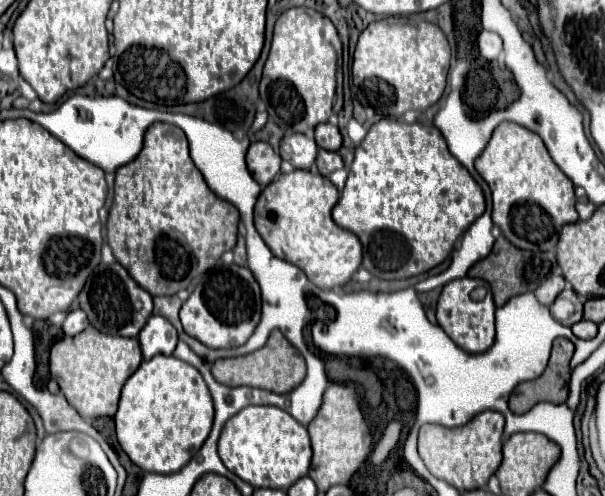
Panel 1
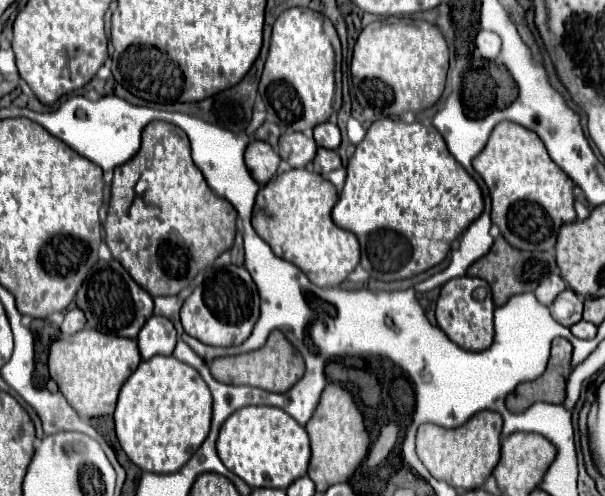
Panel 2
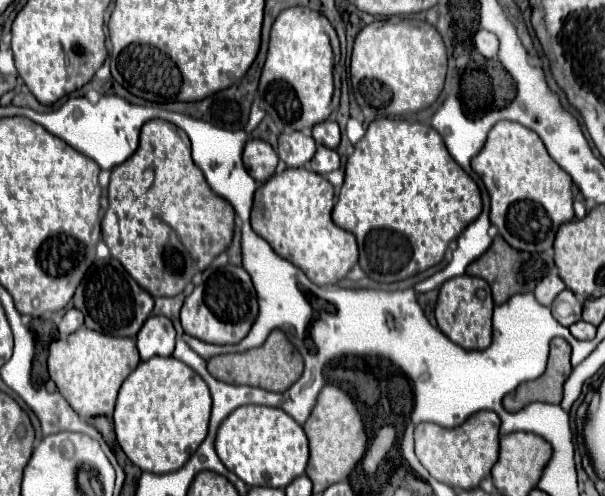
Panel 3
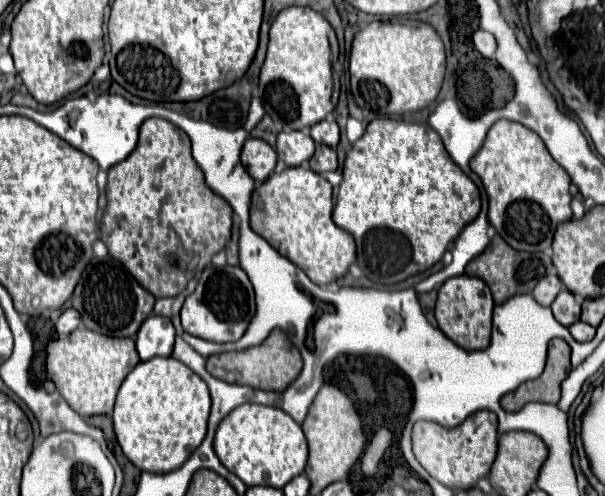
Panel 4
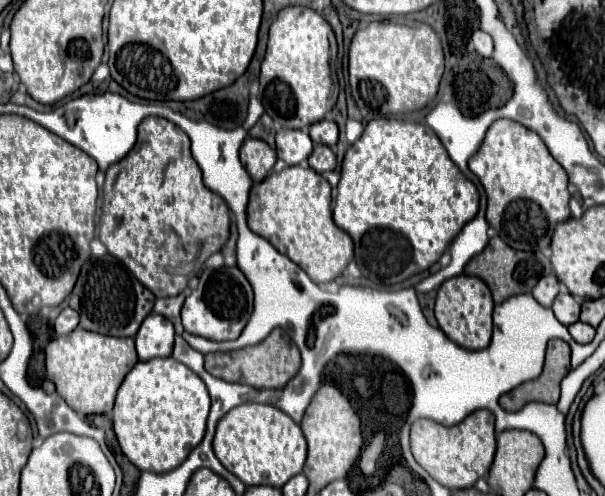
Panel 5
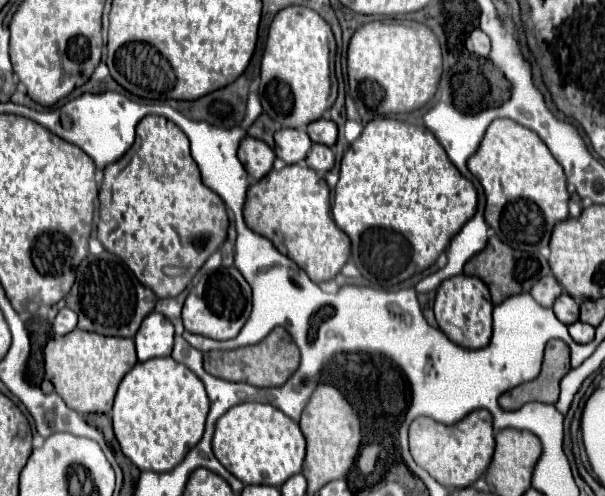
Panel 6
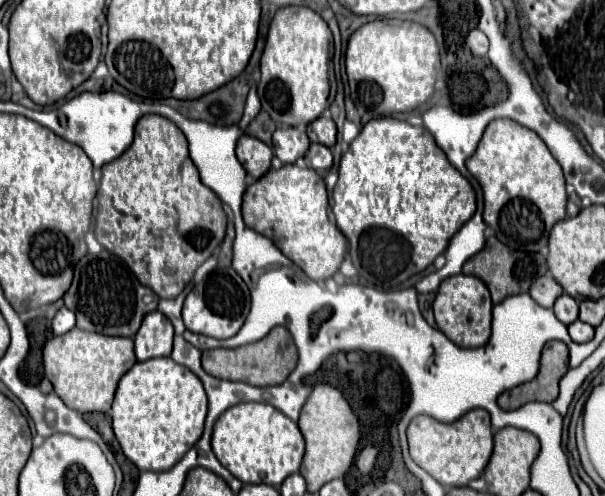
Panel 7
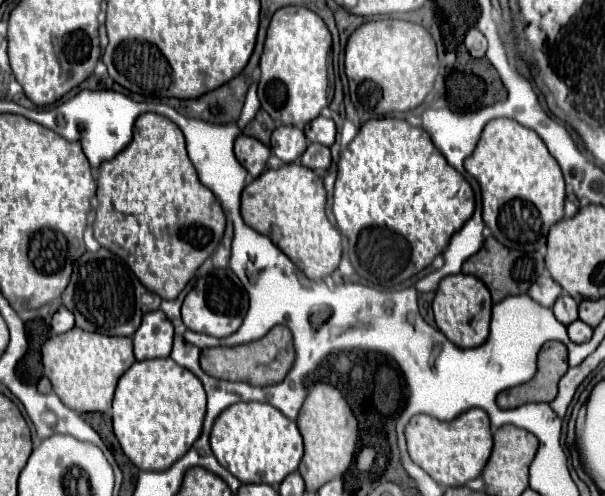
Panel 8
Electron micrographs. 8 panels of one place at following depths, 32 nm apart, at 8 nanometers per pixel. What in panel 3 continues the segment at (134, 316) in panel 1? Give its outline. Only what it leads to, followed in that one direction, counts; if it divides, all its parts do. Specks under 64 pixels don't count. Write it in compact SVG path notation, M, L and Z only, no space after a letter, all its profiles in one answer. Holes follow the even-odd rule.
M96 260L84 274L76 294L72 298L74 308L84 314L84 326L108 336L128 336L134 338L142 328L144 320L154 308L154 298L140 288L140 284L124 270L124 266L114 260Z

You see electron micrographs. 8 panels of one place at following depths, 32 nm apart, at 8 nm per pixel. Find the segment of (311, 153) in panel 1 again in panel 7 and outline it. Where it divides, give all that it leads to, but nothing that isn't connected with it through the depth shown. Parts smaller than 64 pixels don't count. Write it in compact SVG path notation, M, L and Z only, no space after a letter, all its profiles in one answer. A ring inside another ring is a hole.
M282 126L272 134L272 150L284 164L298 162L308 150L310 140L304 130L294 126Z

